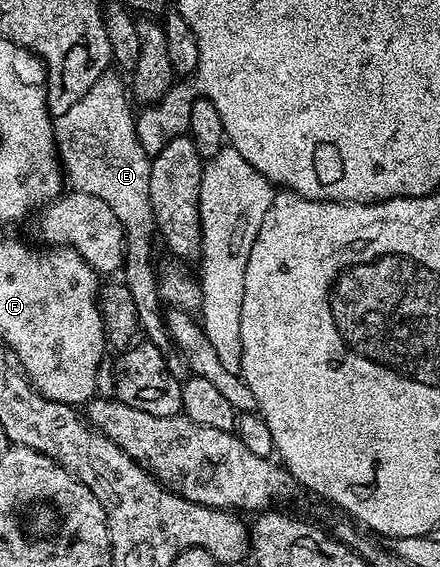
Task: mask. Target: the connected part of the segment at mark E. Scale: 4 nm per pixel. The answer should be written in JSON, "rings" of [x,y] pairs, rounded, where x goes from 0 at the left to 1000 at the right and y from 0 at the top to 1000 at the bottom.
{"rings":[[[245,122],[211,152],[202,164],[157,192],[157,199],[132,205],[125,219],[125,254],[134,257],[134,284],[143,291],[148,316],[168,335],[184,340],[211,340],[230,347],[248,369],[275,390],[284,416],[284,455],[275,473],[293,517],[302,517],[302,538],[311,538],[311,559],[332,603],[350,608],[375,630],[384,658],[416,672],[434,661],[425,633],[389,600],[380,586],[380,564],[373,550],[361,550],[366,529],[357,497],[357,471],[343,466],[343,413],[357,402],[348,369],[339,354],[339,298],[343,275],[334,273],[307,231],[309,205],[298,199],[300,176],[291,155]]]}

